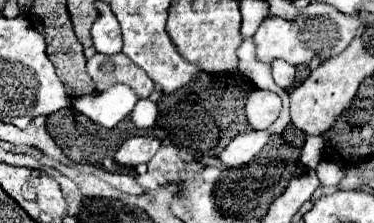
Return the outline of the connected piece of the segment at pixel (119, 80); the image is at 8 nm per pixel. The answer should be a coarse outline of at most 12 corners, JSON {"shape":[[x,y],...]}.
{"shape":[[123,52],[95,54],[87,72],[99,92],[125,84],[149,98],[155,84]]}

